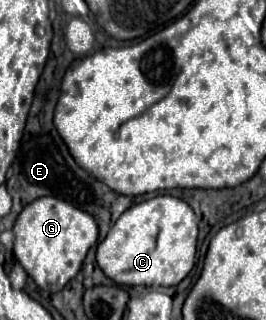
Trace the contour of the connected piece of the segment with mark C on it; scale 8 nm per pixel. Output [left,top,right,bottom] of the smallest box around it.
[97,195,199,285]

